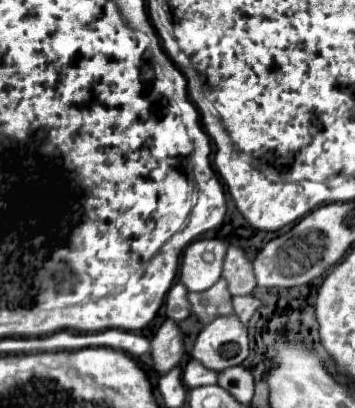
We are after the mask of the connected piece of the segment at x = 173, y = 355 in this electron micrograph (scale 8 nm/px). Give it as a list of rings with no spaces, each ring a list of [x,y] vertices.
[[[163,322],[151,338],[151,360],[157,374],[167,374],[185,356],[183,334],[175,322]]]

